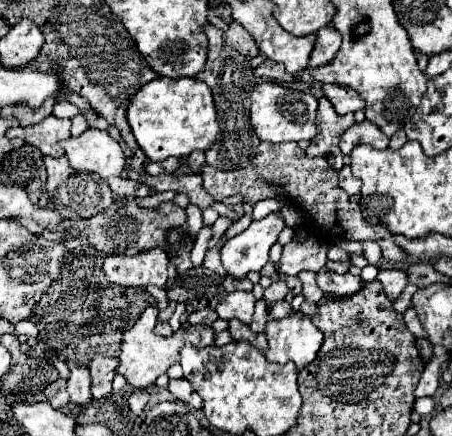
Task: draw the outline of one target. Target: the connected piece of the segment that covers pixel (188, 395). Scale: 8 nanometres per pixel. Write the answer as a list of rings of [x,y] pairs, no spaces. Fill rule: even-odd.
[[[181,378],[181,380],[169,380],[169,392],[171,392],[177,400],[181,400],[181,402],[185,402],[185,404],[191,404],[191,406],[197,408],[197,410],[203,406],[201,398],[197,396],[197,392],[193,392],[191,384],[189,384],[185,378]]]

